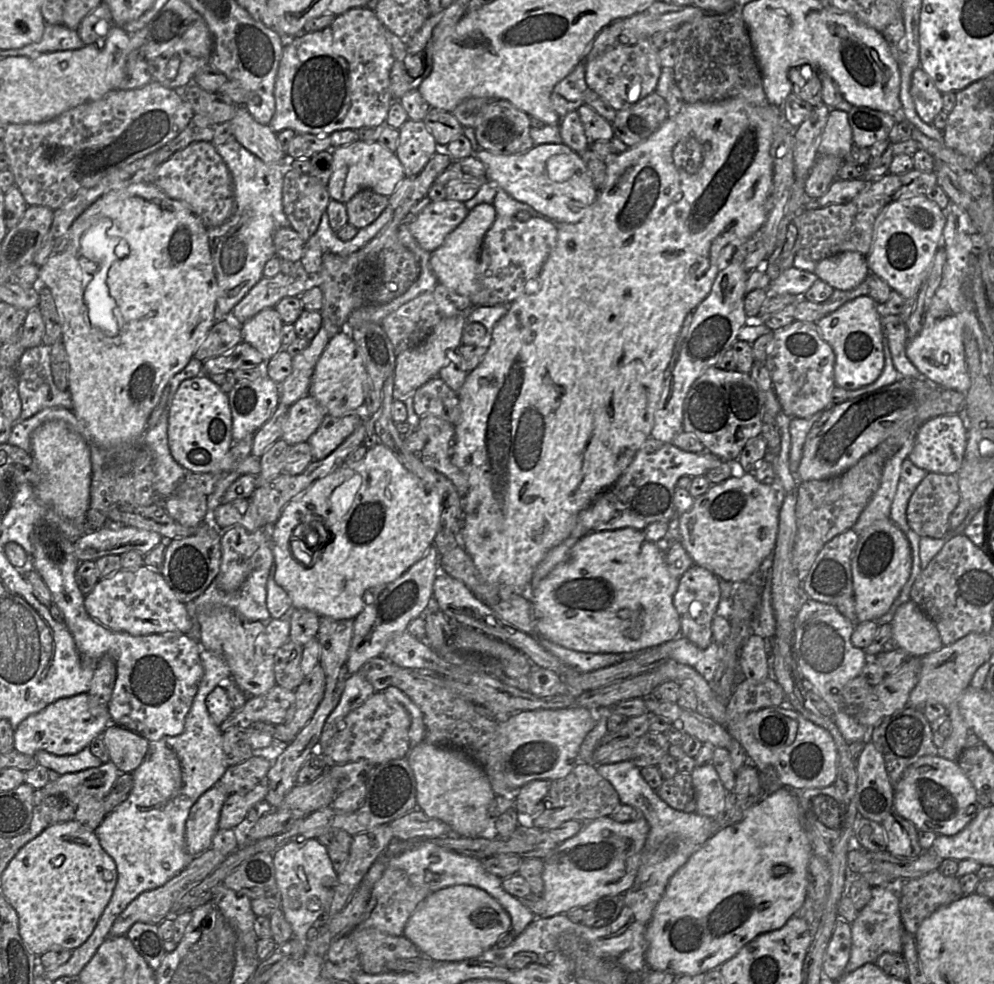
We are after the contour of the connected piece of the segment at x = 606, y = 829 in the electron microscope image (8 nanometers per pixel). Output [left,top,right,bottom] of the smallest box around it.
[540,817,650,917]

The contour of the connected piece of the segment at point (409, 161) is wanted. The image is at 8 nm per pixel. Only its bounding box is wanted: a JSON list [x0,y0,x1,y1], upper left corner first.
[395,119,440,178]

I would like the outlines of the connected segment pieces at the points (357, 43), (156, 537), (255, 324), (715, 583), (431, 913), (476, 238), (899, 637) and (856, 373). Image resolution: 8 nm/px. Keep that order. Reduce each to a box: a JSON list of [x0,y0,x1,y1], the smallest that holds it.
[[269,7,395,135],[73,526,162,561],[242,308,284,361],[673,565,721,648],[404,885,511,961],[430,203,497,297],[890,599,943,657],[817,295,884,390]]

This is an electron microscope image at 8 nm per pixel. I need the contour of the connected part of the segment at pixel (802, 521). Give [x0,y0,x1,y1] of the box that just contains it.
[792,451,885,586]

